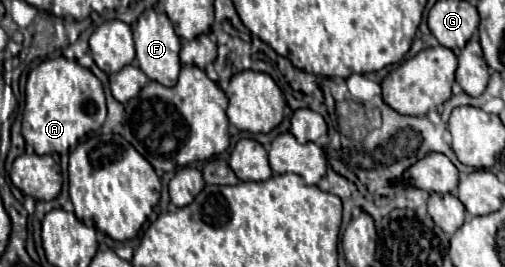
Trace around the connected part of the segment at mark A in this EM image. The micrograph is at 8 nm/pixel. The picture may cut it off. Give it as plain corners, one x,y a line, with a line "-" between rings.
64,56
46,60
28,74
22,136
36,154
72,152
82,136
98,130
106,118
106,98
100,80
78,62

